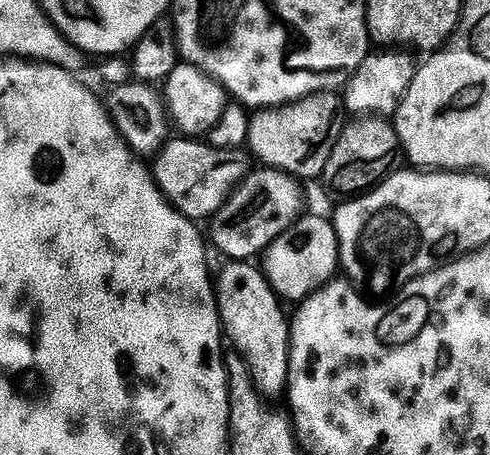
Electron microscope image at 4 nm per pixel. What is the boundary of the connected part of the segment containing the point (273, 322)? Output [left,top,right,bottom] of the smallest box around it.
[214,260,291,395]

